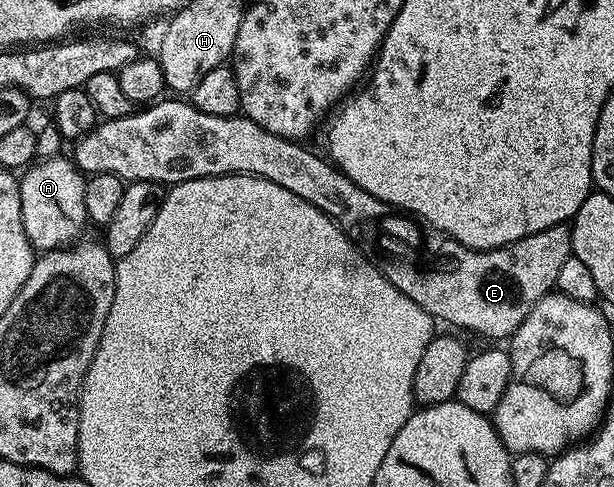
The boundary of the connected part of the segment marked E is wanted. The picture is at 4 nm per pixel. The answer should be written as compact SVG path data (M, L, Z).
M164 97L159 101L153 102L151 105L145 106L143 109L133 110L132 114L126 117L104 119L103 121L97 122L93 131L75 144L76 155L74 154L74 162L76 166L88 175L114 173L119 179L123 179L128 183L154 181L155 183L162 183L165 185L175 185L177 183L185 183L186 181L194 181L195 179L204 179L208 175L257 175L260 179L274 181L274 185L282 185L282 189L288 189L290 193L296 193L298 197L302 197L302 201L310 201L310 205L314 205L319 211L324 211L344 230L345 235L352 237L355 236L355 231L360 231L358 246L360 250L364 252L365 257L368 258L399 291L406 293L406 297L410 297L410 301L414 301L427 315L432 316L433 320L440 322L441 319L444 323L453 323L456 327L465 327L466 330L473 331L476 335L485 335L488 339L507 340L511 337L518 329L518 325L522 325L522 321L526 321L530 309L534 309L536 302L542 297L549 295L553 288L555 288L556 282L558 281L558 269L562 269L562 264L573 254L572 228L568 223L550 225L550 229L542 229L530 237L522 237L518 241L506 244L504 247L495 247L489 251L475 251L466 245L462 245L457 239L452 239L449 235L444 235L442 232L437 231L435 227L421 225L419 222L409 218L407 214L393 209L390 204L378 201L378 197L374 197L366 189L362 189L358 186L349 175L345 175L344 172L340 170L339 166L333 165L325 156L324 160L322 156L315 155L312 151L307 151L307 149L304 148L305 144L303 142L295 139L283 139L280 135L270 133L266 129L262 129L262 125L250 121L243 114L231 115L230 117L214 117L210 113L202 113L190 101L184 100L183 103L180 99L183 98Z

